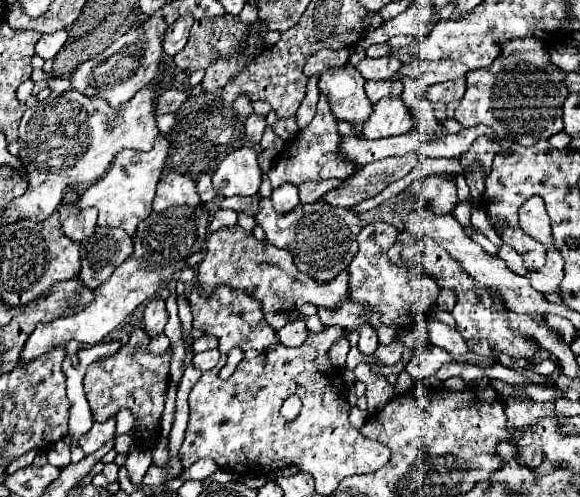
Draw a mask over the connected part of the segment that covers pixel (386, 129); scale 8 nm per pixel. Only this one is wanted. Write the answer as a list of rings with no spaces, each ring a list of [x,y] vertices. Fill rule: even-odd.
[[[401,97],[381,99],[381,103],[377,103],[373,107],[373,113],[363,127],[363,137],[381,139],[381,137],[403,135],[403,133],[411,131],[411,127],[413,127],[413,115],[405,107]]]

